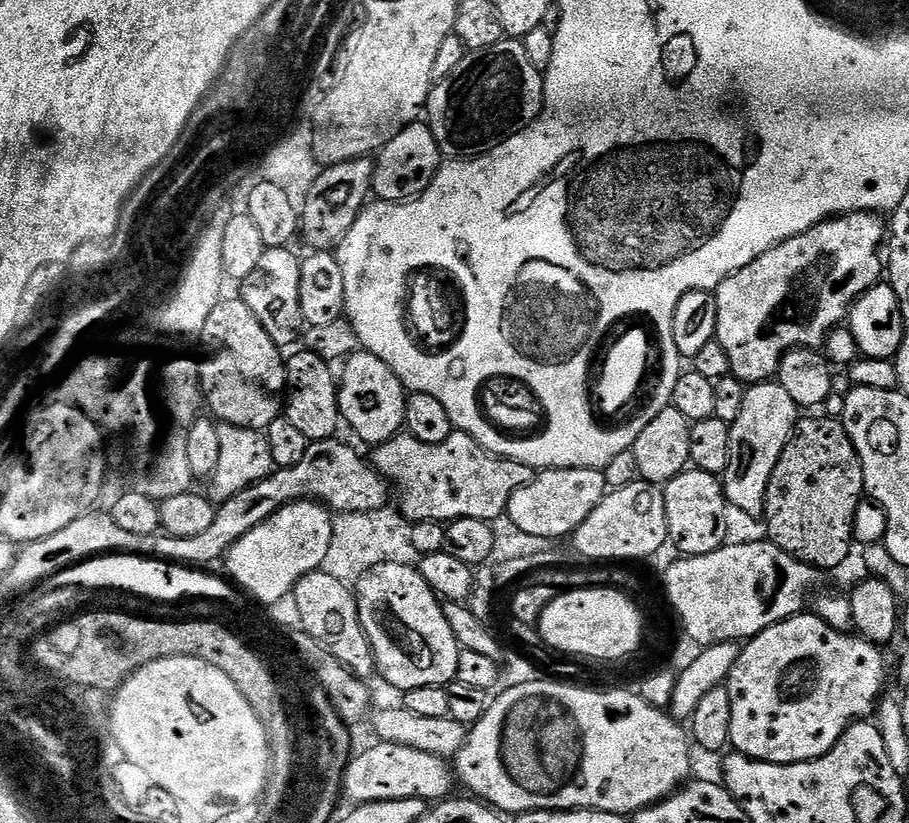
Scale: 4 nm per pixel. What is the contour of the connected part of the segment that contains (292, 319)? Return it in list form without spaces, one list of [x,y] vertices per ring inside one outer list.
[[[291,247],[265,248],[258,266],[239,285],[239,299],[258,318],[258,322],[270,334],[276,344],[287,346],[301,339],[302,329],[305,327],[300,301],[300,287],[302,286],[301,257],[292,253]]]

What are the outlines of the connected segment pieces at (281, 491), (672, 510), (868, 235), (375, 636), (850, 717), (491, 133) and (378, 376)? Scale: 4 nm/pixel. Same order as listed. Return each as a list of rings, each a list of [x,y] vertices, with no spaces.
[[[340,438],[317,440],[309,443],[306,458],[302,462],[298,462],[298,466],[276,468],[271,476],[260,480],[254,486],[242,489],[238,494],[231,496],[229,500],[223,501],[216,509],[214,526],[210,526],[210,530],[206,530],[206,534],[198,534],[194,538],[186,538],[185,540],[177,540],[175,536],[167,534],[162,540],[144,540],[144,544],[152,544],[152,548],[144,548],[140,556],[144,558],[161,556],[164,560],[176,560],[172,562],[183,562],[188,566],[208,566],[204,564],[212,564],[215,560],[216,563],[223,561],[224,557],[228,555],[230,546],[234,546],[240,538],[250,534],[250,530],[254,530],[254,526],[264,524],[278,509],[284,508],[290,503],[298,500],[311,500],[327,506],[336,514],[341,512],[369,512],[370,510],[389,507],[388,491],[390,492],[388,481],[372,467],[365,457],[363,460],[350,445],[343,444]]]
[[[689,467],[669,484],[663,485],[668,519],[668,538],[681,548],[684,556],[700,556],[717,551],[726,544],[728,536],[728,512],[730,505],[724,495],[720,476],[711,476],[701,468]]]
[[[849,212],[847,216],[837,216],[831,220],[825,220],[823,224],[817,224],[808,232],[798,234],[786,242],[782,242],[777,248],[771,248],[766,254],[762,254],[750,266],[746,266],[741,272],[735,272],[727,280],[723,280],[719,288],[715,289],[716,309],[718,310],[718,326],[716,327],[716,340],[726,350],[726,354],[732,363],[731,375],[737,380],[744,381],[745,385],[763,384],[771,381],[780,371],[780,362],[784,354],[793,350],[820,350],[825,347],[826,341],[837,328],[847,321],[853,304],[860,299],[864,293],[869,292],[875,284],[882,280],[882,256],[876,251],[881,248],[886,240],[886,224],[879,215],[874,212]]]
[[[379,564],[371,568],[365,576],[361,576],[354,588],[356,605],[358,606],[358,614],[360,615],[361,626],[364,628],[365,636],[369,640],[369,646],[372,647],[373,658],[375,660],[375,671],[381,676],[392,688],[397,688],[400,694],[409,692],[410,690],[418,690],[426,686],[448,686],[456,680],[456,671],[458,670],[458,658],[462,651],[458,638],[454,638],[454,630],[450,630],[450,622],[444,613],[444,604],[441,597],[426,582],[426,578],[422,578],[419,567],[410,564]]]
[[[799,614],[788,620],[779,621],[776,625],[770,625],[768,629],[762,630],[761,633],[749,639],[741,647],[738,662],[732,667],[732,673],[727,678],[726,687],[730,694],[730,744],[735,751],[749,756],[751,760],[761,760],[771,764],[807,764],[813,760],[819,760],[840,741],[849,724],[861,718],[871,717],[877,711],[878,701],[885,691],[883,690],[884,679],[888,676],[888,668],[884,665],[883,654],[880,653],[883,651],[877,645],[871,644],[859,634],[834,630],[825,620],[814,614],[806,615]]]
[[[505,38],[497,48],[473,55],[433,87],[426,105],[426,123],[445,157],[475,158],[495,152],[502,142],[530,127],[543,108],[541,69],[530,62],[530,54],[519,39]]]
[[[358,350],[352,356],[349,356],[346,363],[343,365],[344,368],[344,376],[342,372],[342,379],[339,381],[338,384],[338,391],[340,393],[340,414],[345,425],[349,424],[350,427],[353,428],[354,431],[357,432],[358,435],[361,436],[362,439],[365,440],[369,446],[375,446],[378,444],[385,444],[388,439],[392,436],[397,435],[405,427],[404,422],[404,406],[406,403],[406,388],[405,385],[402,383],[399,375],[392,371],[391,364],[387,364],[384,361],[383,356],[375,356],[374,354],[370,354],[369,352],[365,352],[363,350]]]

